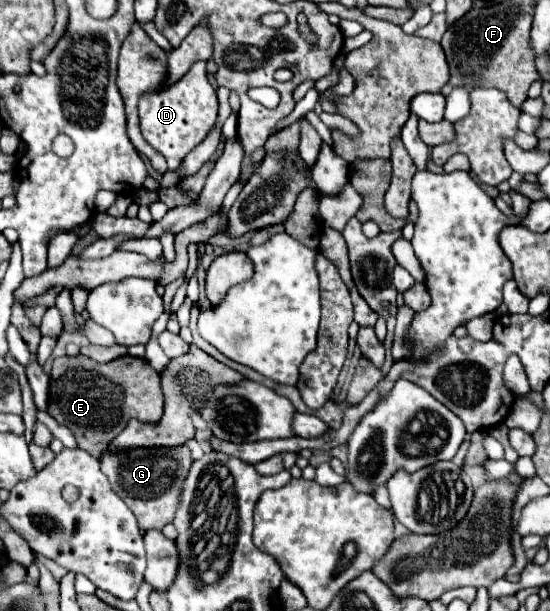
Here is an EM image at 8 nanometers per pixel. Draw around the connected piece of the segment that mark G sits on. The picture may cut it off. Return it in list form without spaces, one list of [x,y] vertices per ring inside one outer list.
[[[188,446],[178,448],[160,448],[160,450],[128,450],[128,454],[108,454],[100,456],[102,470],[108,476],[114,492],[128,504],[138,520],[138,528],[162,530],[172,522],[176,502],[184,484],[184,478],[190,470],[190,450]]]

